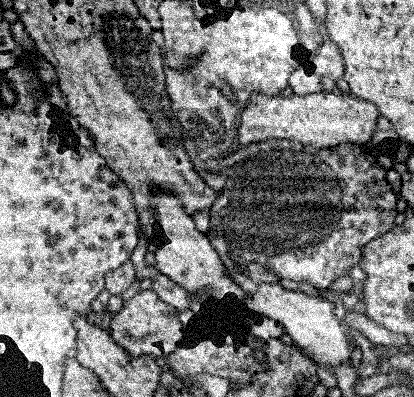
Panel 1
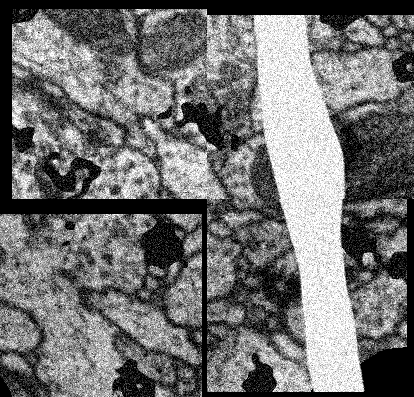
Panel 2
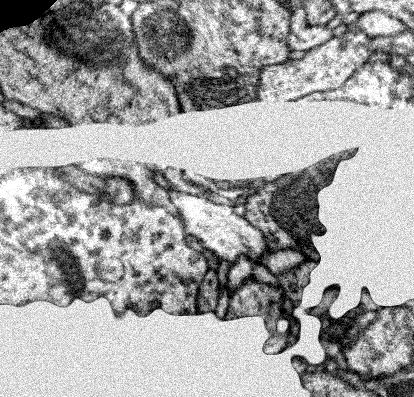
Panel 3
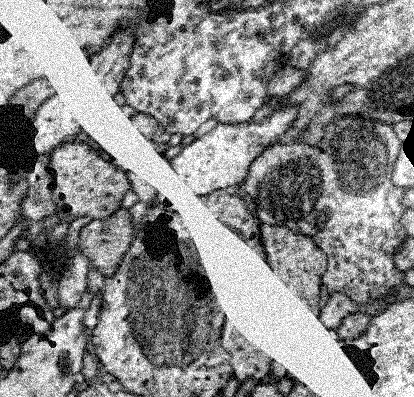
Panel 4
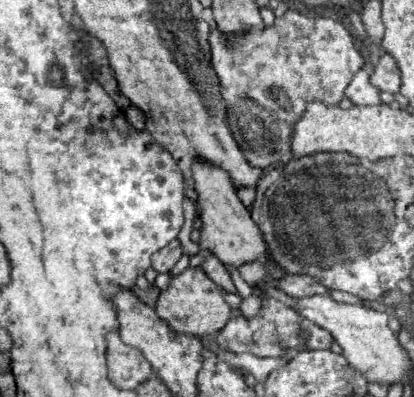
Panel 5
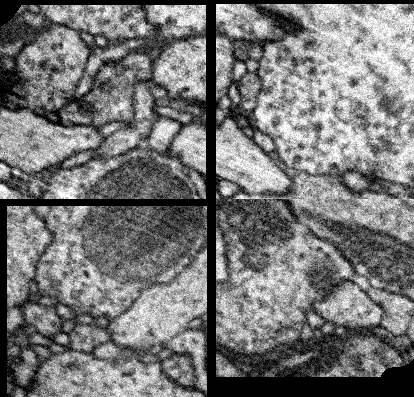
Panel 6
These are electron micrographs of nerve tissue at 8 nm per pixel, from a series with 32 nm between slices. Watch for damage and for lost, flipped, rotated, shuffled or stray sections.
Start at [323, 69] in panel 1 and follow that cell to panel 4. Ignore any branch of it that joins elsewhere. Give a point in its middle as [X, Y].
[352, 327]

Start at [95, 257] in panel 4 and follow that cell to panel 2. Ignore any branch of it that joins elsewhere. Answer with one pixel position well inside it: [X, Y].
[265, 241]

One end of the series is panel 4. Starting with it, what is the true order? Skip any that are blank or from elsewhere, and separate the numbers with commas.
4, 2, 3, 6, 5, 1

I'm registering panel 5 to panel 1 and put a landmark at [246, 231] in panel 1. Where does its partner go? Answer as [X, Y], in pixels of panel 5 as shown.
[299, 242]

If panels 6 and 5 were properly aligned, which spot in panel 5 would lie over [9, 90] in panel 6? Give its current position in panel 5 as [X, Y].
[353, 392]

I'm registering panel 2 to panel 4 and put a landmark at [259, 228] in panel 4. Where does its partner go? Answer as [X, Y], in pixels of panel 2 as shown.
[256, 134]

